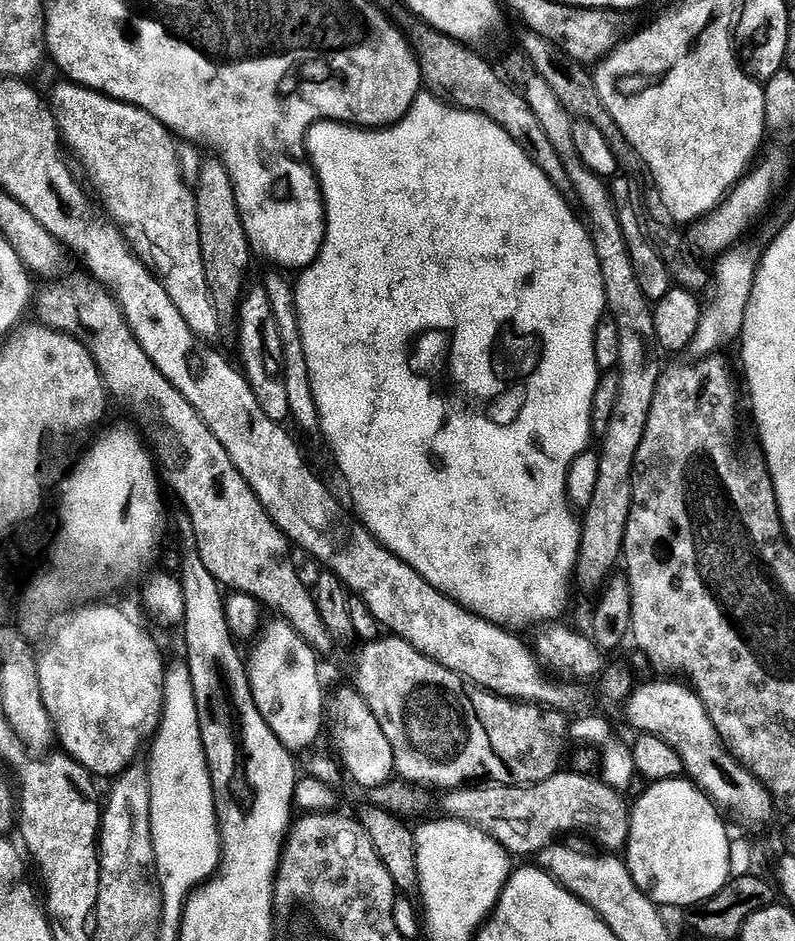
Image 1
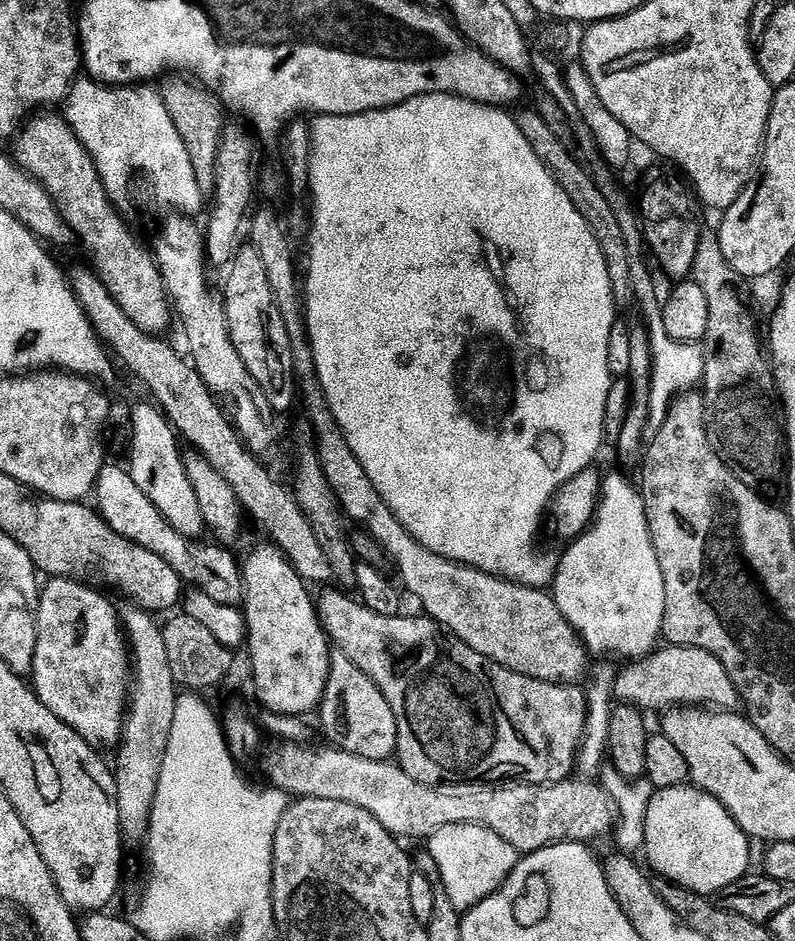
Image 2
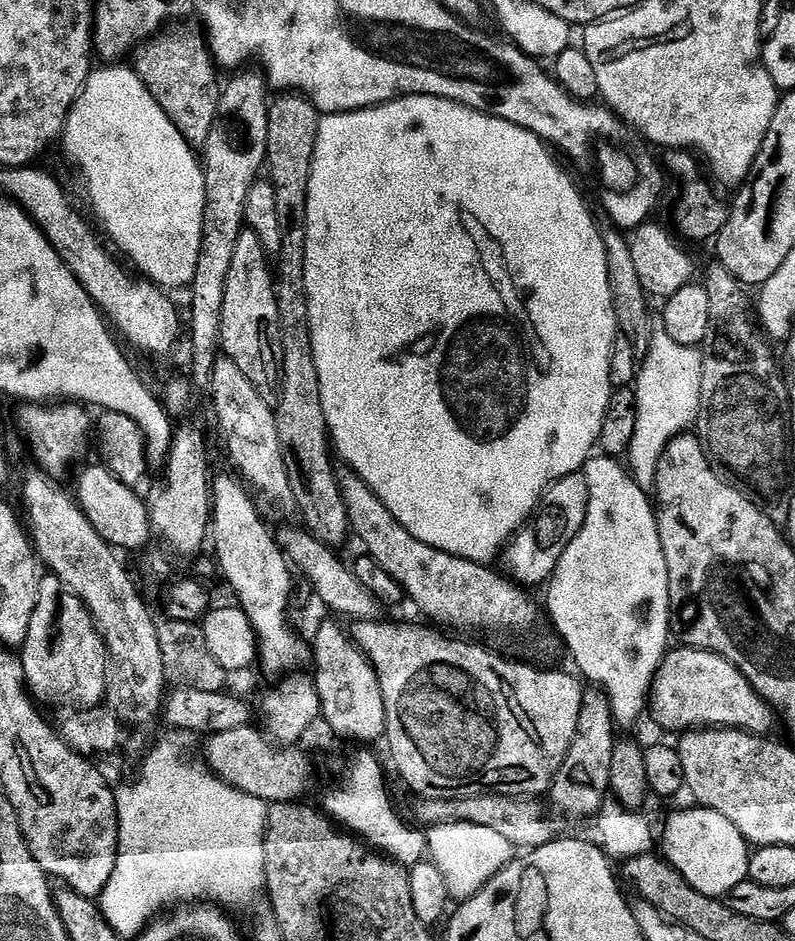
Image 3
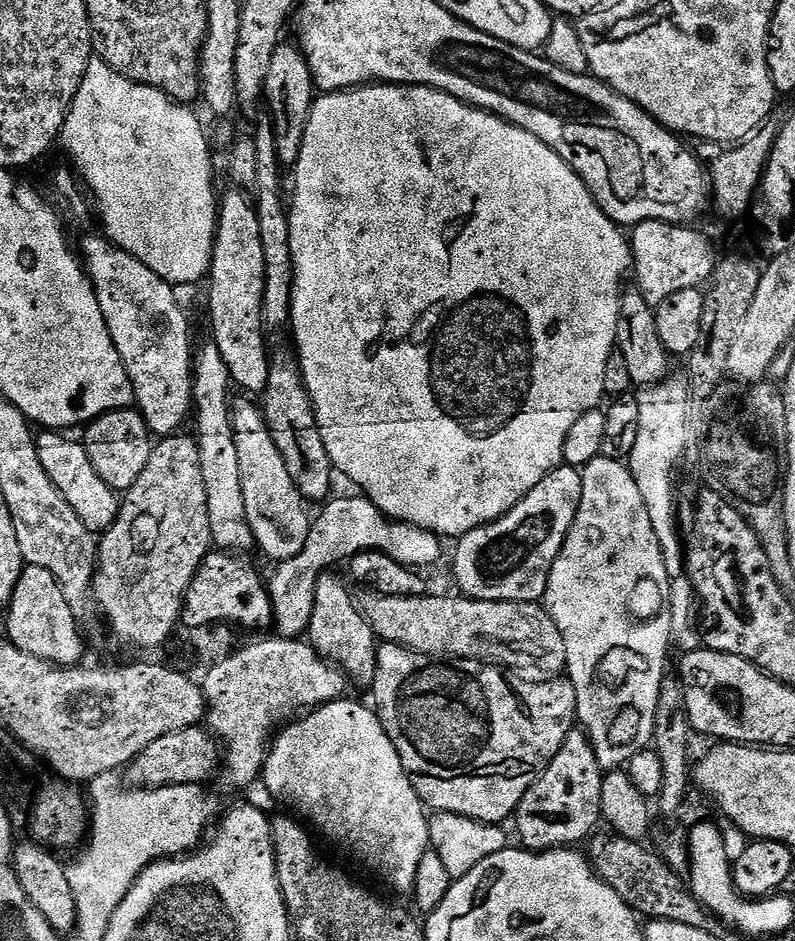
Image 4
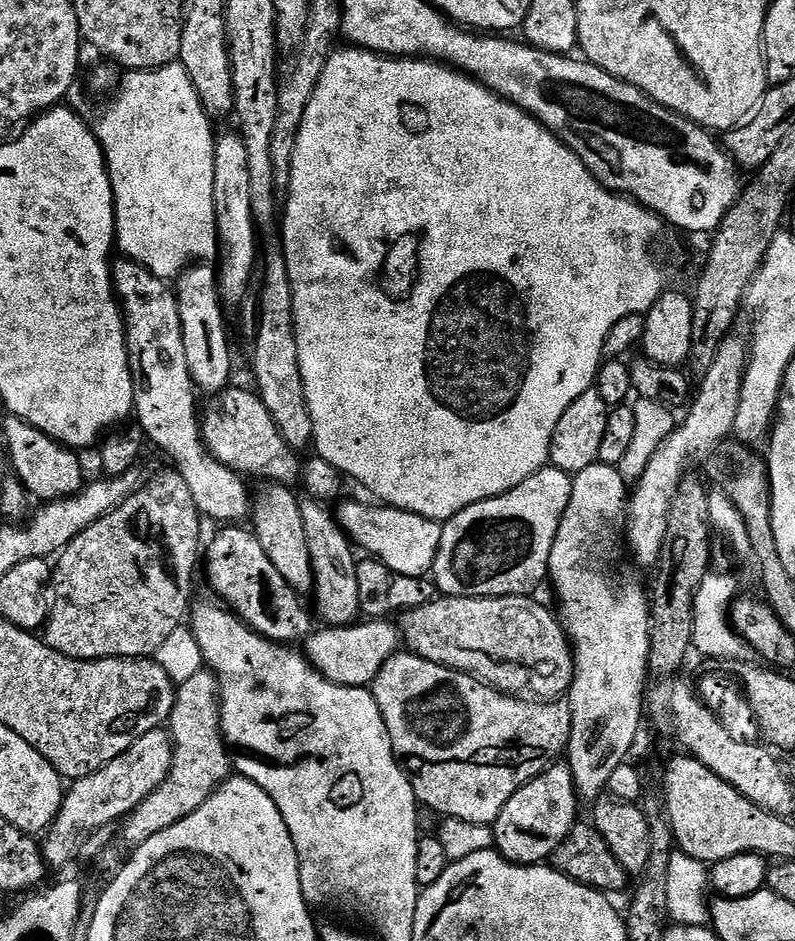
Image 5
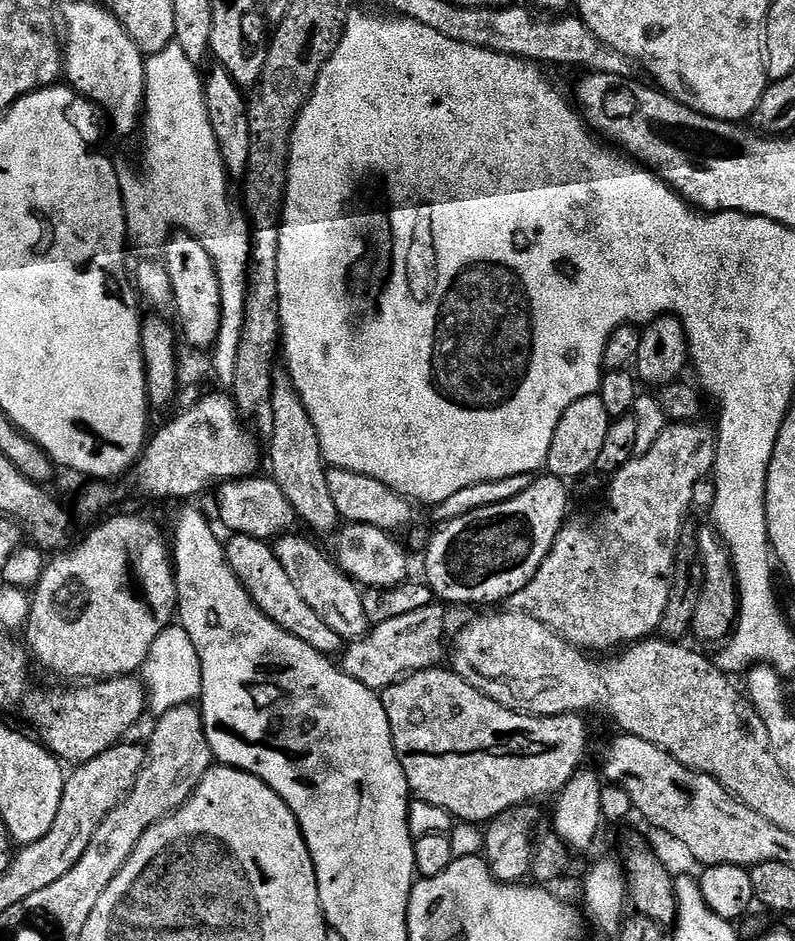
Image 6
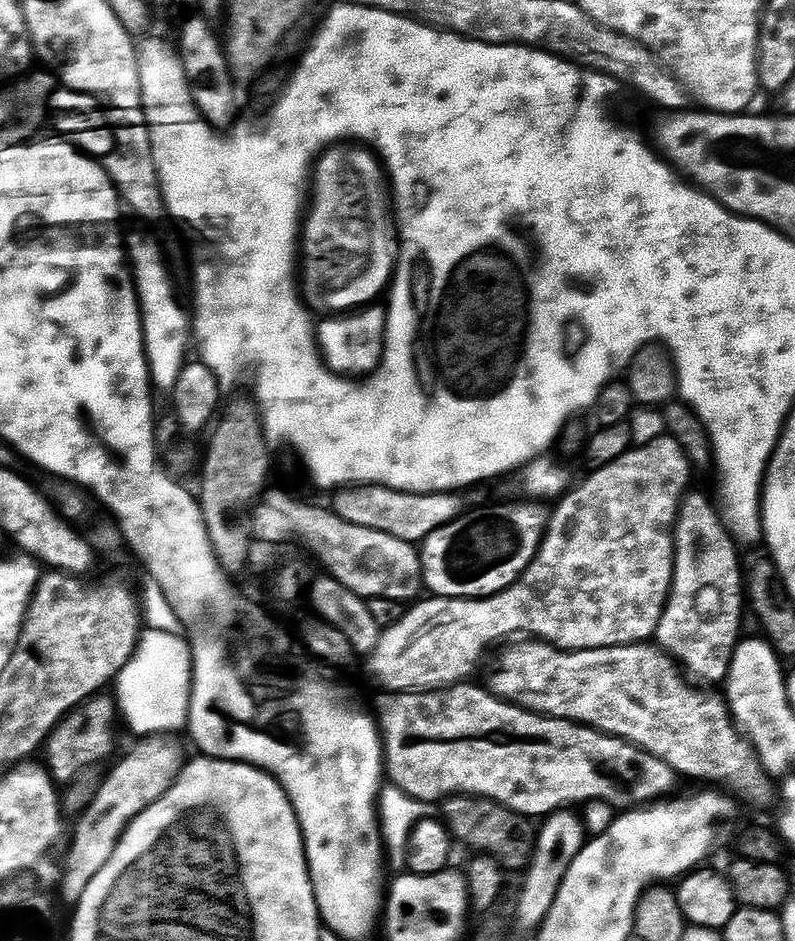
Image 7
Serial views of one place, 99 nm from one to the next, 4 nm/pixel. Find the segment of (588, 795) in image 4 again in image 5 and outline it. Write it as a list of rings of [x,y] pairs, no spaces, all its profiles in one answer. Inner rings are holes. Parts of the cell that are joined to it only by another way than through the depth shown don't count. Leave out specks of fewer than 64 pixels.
[[[564,762],[552,765],[540,776],[511,796],[502,814],[493,824],[495,847],[505,860],[517,864],[541,864],[549,861],[578,826],[580,796],[571,767]]]

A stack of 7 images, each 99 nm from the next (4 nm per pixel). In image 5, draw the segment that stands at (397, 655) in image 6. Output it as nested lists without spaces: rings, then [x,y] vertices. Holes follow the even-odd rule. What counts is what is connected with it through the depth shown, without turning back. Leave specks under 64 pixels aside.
[[[372,618],[365,622],[349,626],[346,628],[334,628],[331,626],[324,626],[313,631],[312,635],[307,640],[303,641],[302,652],[308,657],[308,663],[313,668],[319,670],[326,679],[334,682],[338,686],[346,686],[347,688],[368,688],[376,683],[378,674],[386,666],[386,662],[391,656],[396,655],[398,649],[402,644],[402,632],[399,627],[396,628],[387,619]]]

